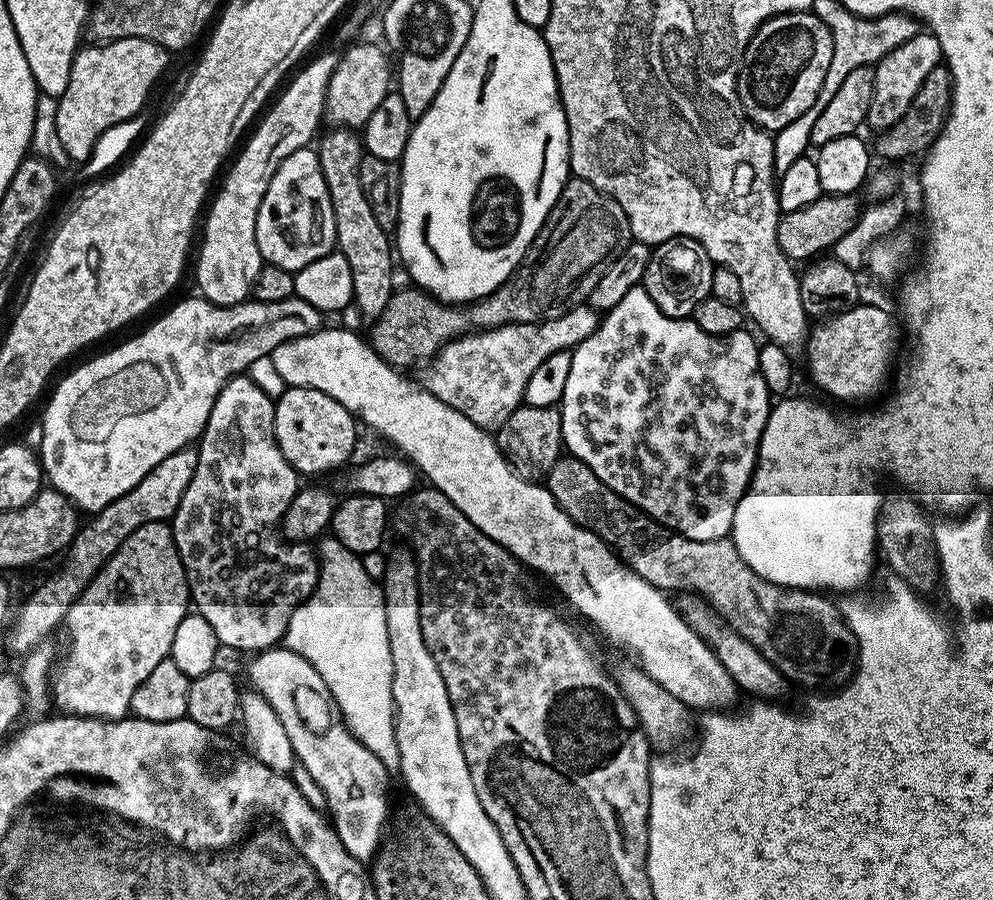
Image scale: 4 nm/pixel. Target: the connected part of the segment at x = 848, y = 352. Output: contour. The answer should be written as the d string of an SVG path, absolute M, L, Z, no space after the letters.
M861 302L837 316L813 323L806 345L808 372L813 382L834 399L845 400L848 404L855 400L874 399L880 387L887 382L892 359L896 356L896 339L901 329L897 317L893 316L876 304Z

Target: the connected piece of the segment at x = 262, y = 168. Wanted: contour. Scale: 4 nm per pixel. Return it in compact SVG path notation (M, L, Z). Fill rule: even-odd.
M334 51L333 53L328 52L325 54L325 56L318 57L317 60L310 61L309 64L306 65L305 68L302 69L301 72L298 73L297 76L294 77L293 80L285 86L284 93L282 93L281 96L273 102L272 109L270 109L269 112L261 118L260 125L258 125L257 128L252 132L252 137L250 137L249 140L245 142L244 149L242 149L241 152L237 154L236 161L234 161L232 164L232 169L230 169L228 173L226 173L227 171L223 173L223 176L225 175L224 185L221 186L220 193L218 193L217 196L215 193L215 195L211 197L210 207L207 209L207 212L209 212L208 221L206 221L204 224L204 241L202 241L200 244L200 257L198 257L196 260L196 284L198 287L200 287L199 295L203 297L203 299L209 300L210 303L223 305L243 304L249 299L249 297L252 296L252 287L254 286L254 282L258 278L258 274L260 273L262 267L260 251L258 250L258 242L256 241L256 223L258 222L258 210L262 206L262 198L266 194L266 190L270 186L270 178L274 178L274 174L278 170L278 166L282 166L282 162L286 158L290 158L290 154L294 154L294 150L309 147L309 145L311 145L313 141L317 139L318 133L321 131L320 120L322 124L322 121L325 119L324 103L326 102L326 90L330 86L330 74L334 74L337 59L337 53Z

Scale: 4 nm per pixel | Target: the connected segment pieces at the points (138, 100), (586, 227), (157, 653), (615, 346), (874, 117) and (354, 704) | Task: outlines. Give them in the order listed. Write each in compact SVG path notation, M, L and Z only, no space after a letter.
M122 38L91 46L93 48L84 46L77 51L70 82L66 82L66 90L56 101L58 138L72 162L87 160L100 135L110 130L110 126L141 115L140 107L147 102L148 91L163 74L170 56L169 49L146 38Z
M570 178L564 183L562 194L556 200L556 205L550 210L546 222L540 227L540 232L534 242L526 250L522 262L515 272L506 278L492 293L484 296L468 306L457 306L436 299L423 288L411 286L400 291L393 291L390 302L386 302L386 310L378 319L371 321L372 337L370 343L373 350L389 364L400 370L408 370L411 364L427 362L440 351L440 347L449 344L457 336L463 336L475 325L477 329L497 328L503 324L539 324L542 320L557 320L571 308L587 301L588 295L598 286L598 278L606 274L606 270L626 250L633 239L630 222L618 206L613 196L599 192L590 182Z
M162 520L150 522L146 526L138 526L138 530L134 530L134 534L130 534L130 538L126 538L126 542L122 542L122 546L118 546L116 553L100 567L100 573L85 586L84 593L72 603L70 610L64 615L62 632L68 635L68 649L64 652L64 661L61 664L59 661L50 680L50 692L54 697L54 704L60 707L57 709L70 716L99 716L105 720L125 719L132 706L134 690L138 690L138 686L142 686L142 682L146 682L146 674L150 674L150 670L154 670L154 666L158 666L158 662L169 659L174 642L174 630L178 630L178 622L182 622L182 618L189 615L189 612L188 579L184 573L182 558L178 554L172 537L171 527Z
M642 286L630 290L630 294L626 294L626 298L622 298L622 302L618 302L618 306L614 306L606 315L597 323L594 334L590 334L581 344L571 349L572 361L570 362L570 374L566 378L566 390L562 394L558 405L560 417L562 418L562 430L560 438L563 447L567 449L573 456L577 456L582 462L586 462L586 466L590 466L590 470L594 470L594 474L606 486L610 486L610 490L614 490L624 500L630 501L634 507L641 508L650 518L654 518L659 524L663 524L666 528L673 528L678 534L682 534L686 538L694 538L698 542L710 542L711 540L723 540L731 533L732 523L734 522L734 510L738 510L738 502L748 491L748 484L752 480L752 474L756 471L756 454L760 451L760 439L764 433L764 427L768 421L768 413L770 411L770 393L766 382L762 378L762 370L760 369L760 348L754 337L748 333L748 330L739 332L731 332L728 336L708 336L692 319L685 318L683 320L675 320L673 316L662 314L662 310L658 310L658 306L654 306L654 302L650 298L650 294Z
M921 30L917 36L910 38L910 42L902 42L902 46L898 46L898 50L894 50L889 56L882 57L880 63L875 65L874 98L870 102L867 127L883 130L894 126L894 122L898 122L898 118L902 118L902 114L906 114L906 110L910 106L914 94L918 94L922 82L926 82L926 74L930 74L930 70L938 67L941 60L942 53L938 38L927 30Z
M328 534L319 541L318 559L320 561L320 580L316 583L316 590L312 593L309 600L296 607L292 611L292 617L288 623L288 629L284 631L282 641L283 647L290 649L294 654L298 654L302 658L306 658L306 662L310 662L310 666L314 666L314 670L318 670L318 674L322 674L322 682L326 682L326 686L330 686L332 697L336 700L336 705L340 707L340 714L344 718L344 723L348 725L349 730L358 738L358 742L362 742L362 746L366 746L366 750L370 750L370 754L374 754L382 762L382 766L386 766L389 770L396 770L400 767L400 755L398 754L398 742L396 741L396 717L392 706L392 663L390 662L390 634L386 634L386 606L384 605L384 594L379 583L372 581L370 573L364 569L364 564L357 553L346 550L346 546L342 546L342 542L338 542L336 537Z

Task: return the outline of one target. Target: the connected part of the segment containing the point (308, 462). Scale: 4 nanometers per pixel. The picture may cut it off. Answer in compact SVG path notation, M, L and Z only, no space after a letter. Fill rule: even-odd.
M291 386L285 387L284 393L275 401L275 406L276 441L297 473L307 477L315 472L328 472L331 468L342 467L351 458L356 448L357 421L353 413L346 410L346 406L313 388Z

